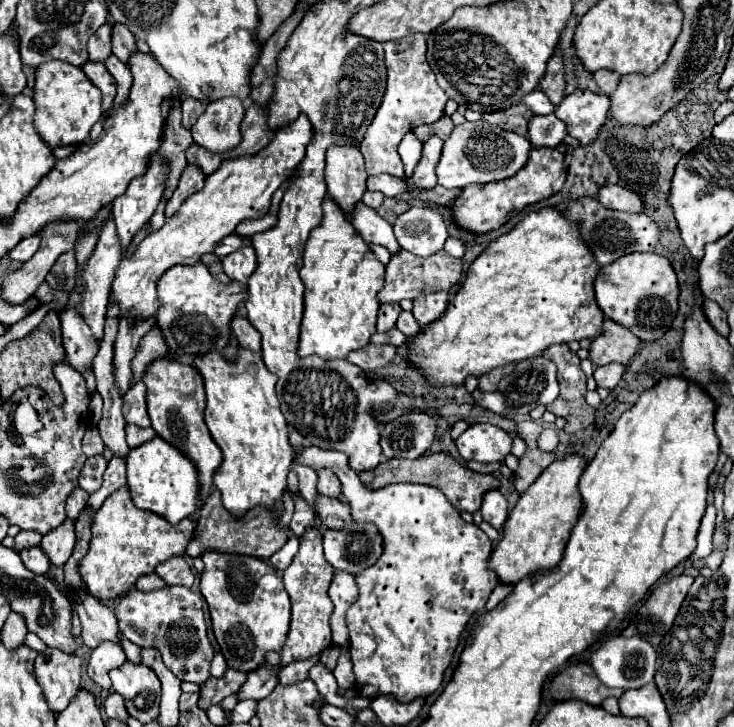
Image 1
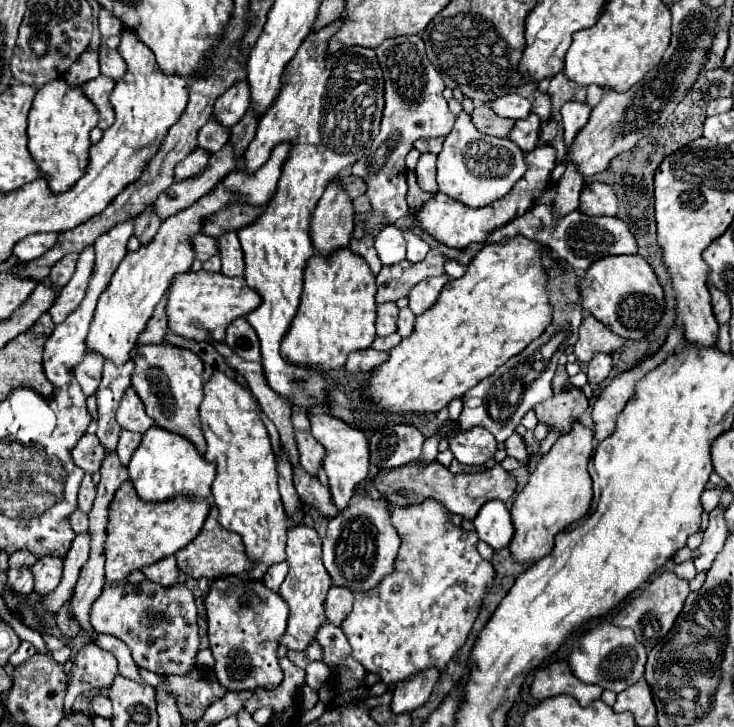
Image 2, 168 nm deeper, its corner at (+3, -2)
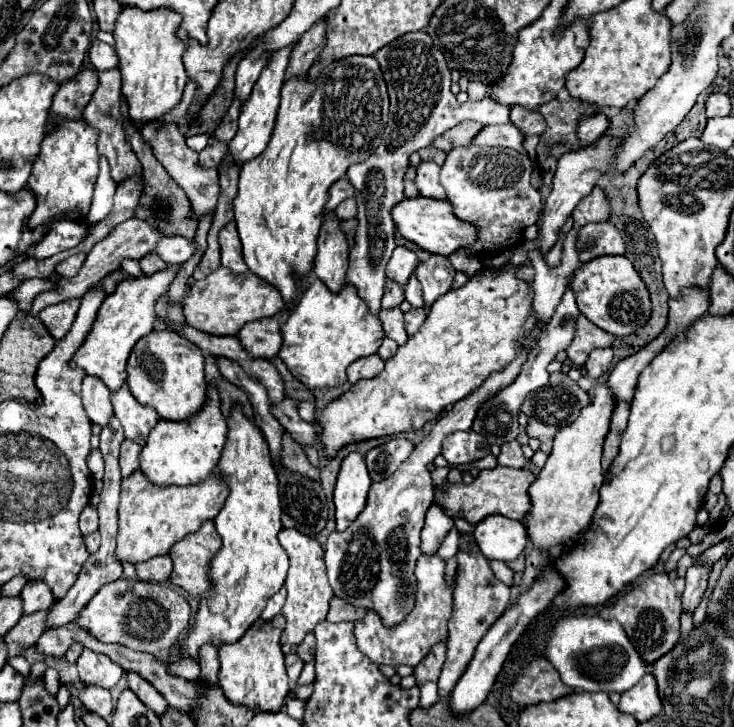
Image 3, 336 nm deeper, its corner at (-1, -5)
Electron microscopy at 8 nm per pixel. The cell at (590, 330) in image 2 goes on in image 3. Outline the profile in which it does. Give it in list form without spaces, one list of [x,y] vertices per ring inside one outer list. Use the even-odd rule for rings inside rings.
[[[579,316],[573,344],[571,344],[571,348],[567,348],[569,360],[575,366],[583,366],[591,350],[595,350],[595,348],[611,348],[613,346],[613,340],[615,340],[613,334],[597,328],[585,316]]]

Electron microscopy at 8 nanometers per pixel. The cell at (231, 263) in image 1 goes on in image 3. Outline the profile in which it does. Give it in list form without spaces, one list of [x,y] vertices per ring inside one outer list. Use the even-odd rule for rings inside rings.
[[[233,222],[225,224],[225,228],[219,232],[219,244],[221,244],[221,266],[241,274],[245,272],[245,262],[241,256],[241,242],[237,236],[237,228]]]

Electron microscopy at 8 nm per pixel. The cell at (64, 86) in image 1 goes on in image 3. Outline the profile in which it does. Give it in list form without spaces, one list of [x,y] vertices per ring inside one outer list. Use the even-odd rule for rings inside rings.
[[[83,118],[79,120],[59,120],[57,126],[49,128],[41,142],[41,150],[33,162],[33,176],[27,184],[37,196],[37,208],[29,218],[29,228],[37,228],[45,222],[51,222],[55,216],[65,214],[71,220],[83,222],[91,198],[93,186],[99,172],[99,154],[97,154],[97,132]]]

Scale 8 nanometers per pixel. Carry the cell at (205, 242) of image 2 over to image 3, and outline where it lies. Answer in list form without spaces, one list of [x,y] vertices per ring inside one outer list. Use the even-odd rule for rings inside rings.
[[[167,236],[157,244],[155,252],[167,262],[167,264],[183,264],[189,260],[197,250],[197,244],[193,240],[187,240],[183,236]]]

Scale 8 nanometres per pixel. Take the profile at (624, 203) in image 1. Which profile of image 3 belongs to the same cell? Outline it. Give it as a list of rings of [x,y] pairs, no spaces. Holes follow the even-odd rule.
[[[593,188],[593,192],[589,196],[585,196],[585,200],[581,200],[577,204],[577,208],[571,212],[575,224],[589,224],[589,222],[605,222],[609,220],[609,198],[605,196],[605,192],[601,188]]]

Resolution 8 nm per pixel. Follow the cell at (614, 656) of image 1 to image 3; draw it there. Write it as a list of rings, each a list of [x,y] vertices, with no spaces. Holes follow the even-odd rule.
[[[571,614],[561,618],[551,630],[545,658],[559,670],[567,686],[585,692],[625,692],[651,672],[649,664],[625,636],[621,624],[617,620],[603,620],[601,616]]]

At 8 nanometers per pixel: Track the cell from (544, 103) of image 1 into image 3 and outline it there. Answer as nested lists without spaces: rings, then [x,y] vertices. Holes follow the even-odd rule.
[[[411,32],[405,34],[391,44],[383,46],[375,54],[391,98],[389,124],[383,132],[383,142],[379,148],[361,164],[353,164],[347,172],[347,178],[355,186],[355,198],[359,204],[357,210],[357,234],[355,246],[349,254],[349,270],[347,282],[353,284],[361,298],[367,300],[371,312],[381,310],[381,296],[385,286],[385,264],[395,248],[395,224],[391,218],[391,210],[405,200],[403,194],[403,176],[409,168],[407,158],[429,146],[437,136],[445,134],[449,128],[457,126],[463,120],[475,120],[485,126],[507,124],[509,122],[509,106],[499,104],[489,94],[481,102],[465,102],[459,104],[451,94],[451,72],[445,64],[441,52],[433,46],[433,40],[427,32]],[[383,172],[383,184],[381,184]]]

